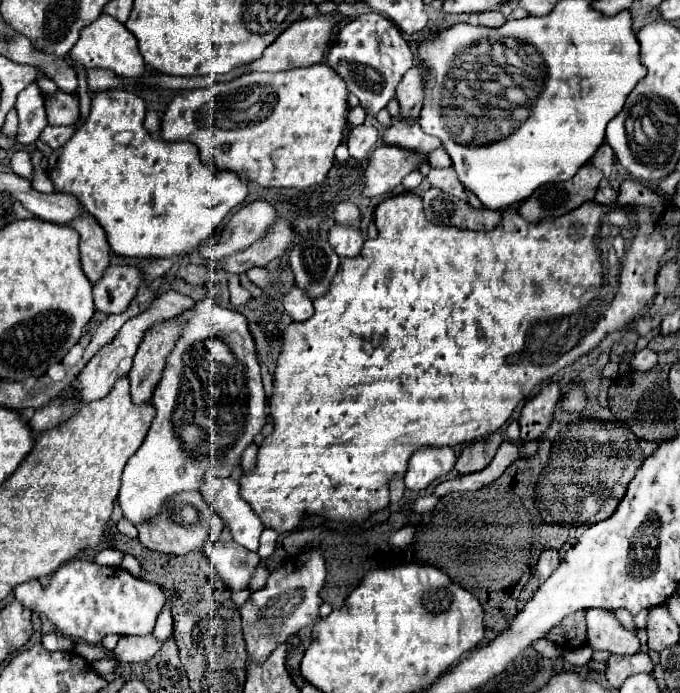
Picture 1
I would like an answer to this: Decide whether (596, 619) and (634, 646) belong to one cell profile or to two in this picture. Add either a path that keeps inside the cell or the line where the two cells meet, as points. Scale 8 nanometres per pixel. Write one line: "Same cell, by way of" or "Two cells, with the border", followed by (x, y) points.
Same cell, by way of (615, 638)

